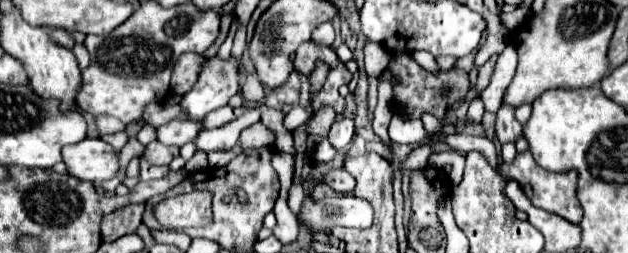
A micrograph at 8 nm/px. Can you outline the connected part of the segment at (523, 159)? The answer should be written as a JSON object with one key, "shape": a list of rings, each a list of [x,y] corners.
{"shape":[[[523,152],[517,154],[513,164],[503,164],[501,172],[505,178],[513,178],[515,182],[519,182],[521,190],[525,192],[525,196],[533,202],[533,206],[543,208],[547,212],[553,212],[565,220],[569,220],[571,224],[579,224],[583,218],[583,210],[581,204],[577,202],[575,196],[575,188],[577,188],[577,172],[569,172],[569,174],[555,174],[549,170],[543,170],[531,156],[531,152]]]}

